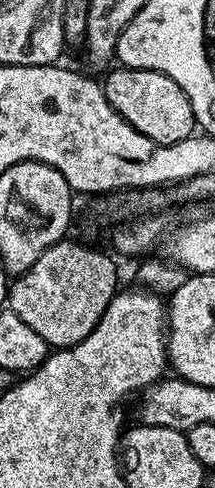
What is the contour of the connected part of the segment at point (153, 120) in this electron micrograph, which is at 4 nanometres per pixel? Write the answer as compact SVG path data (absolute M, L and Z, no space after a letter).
M121 64L115 65L110 72L102 82L102 90L106 93L108 104L112 104L112 108L120 112L120 116L124 116L124 120L128 120L128 124L132 124L136 132L148 136L148 140L159 146L176 144L195 133L192 104L188 104L188 96L184 96L176 80L168 80L168 76L160 72L128 68Z

